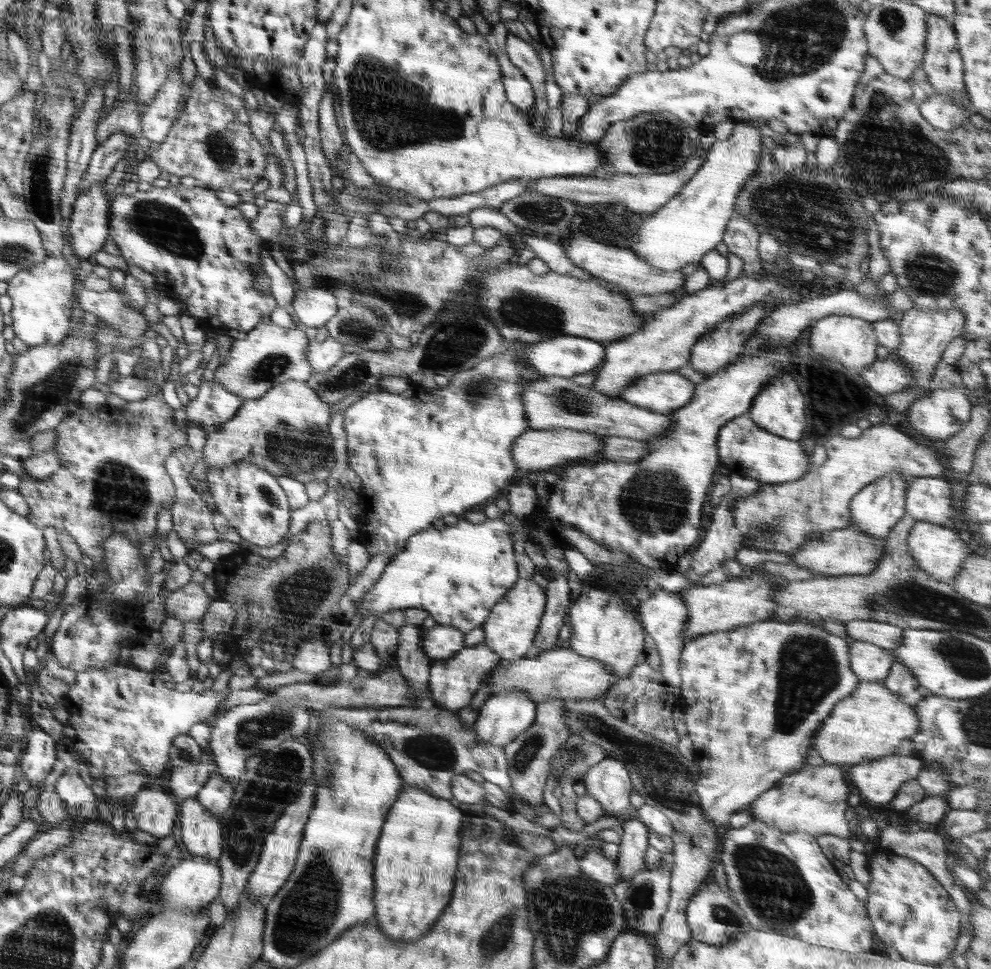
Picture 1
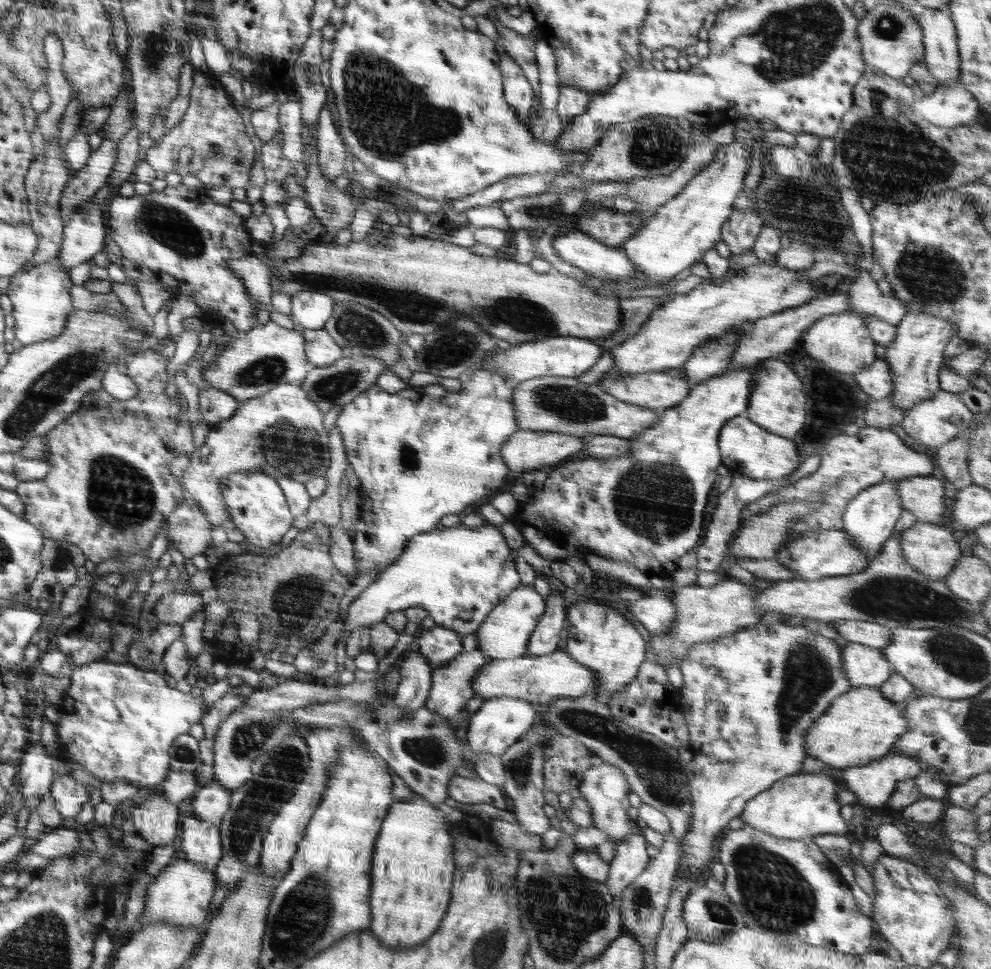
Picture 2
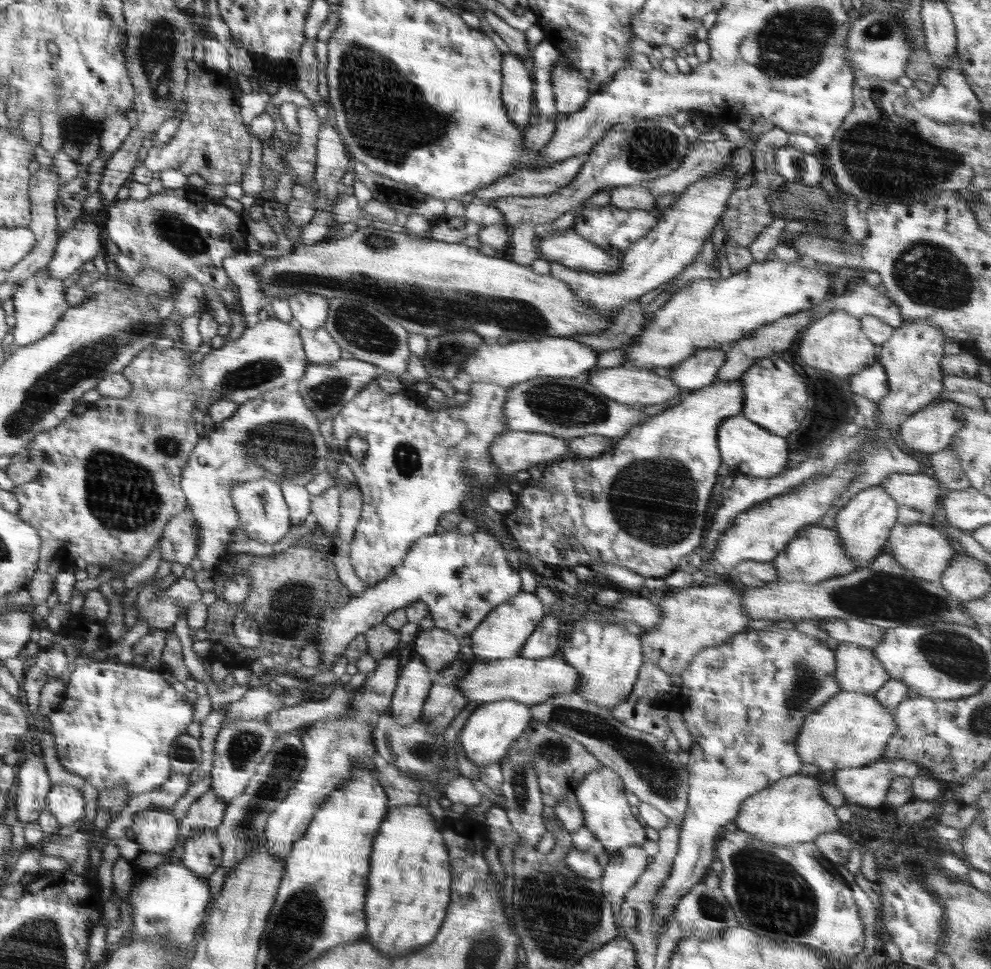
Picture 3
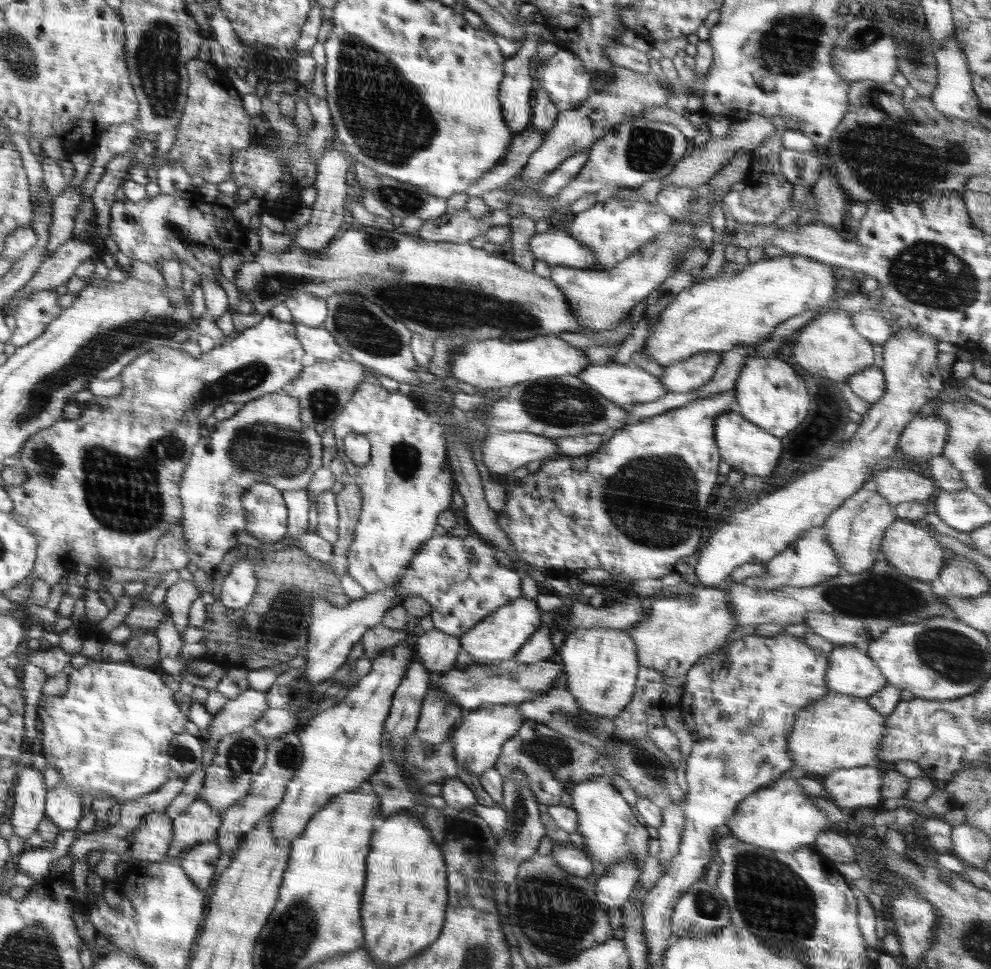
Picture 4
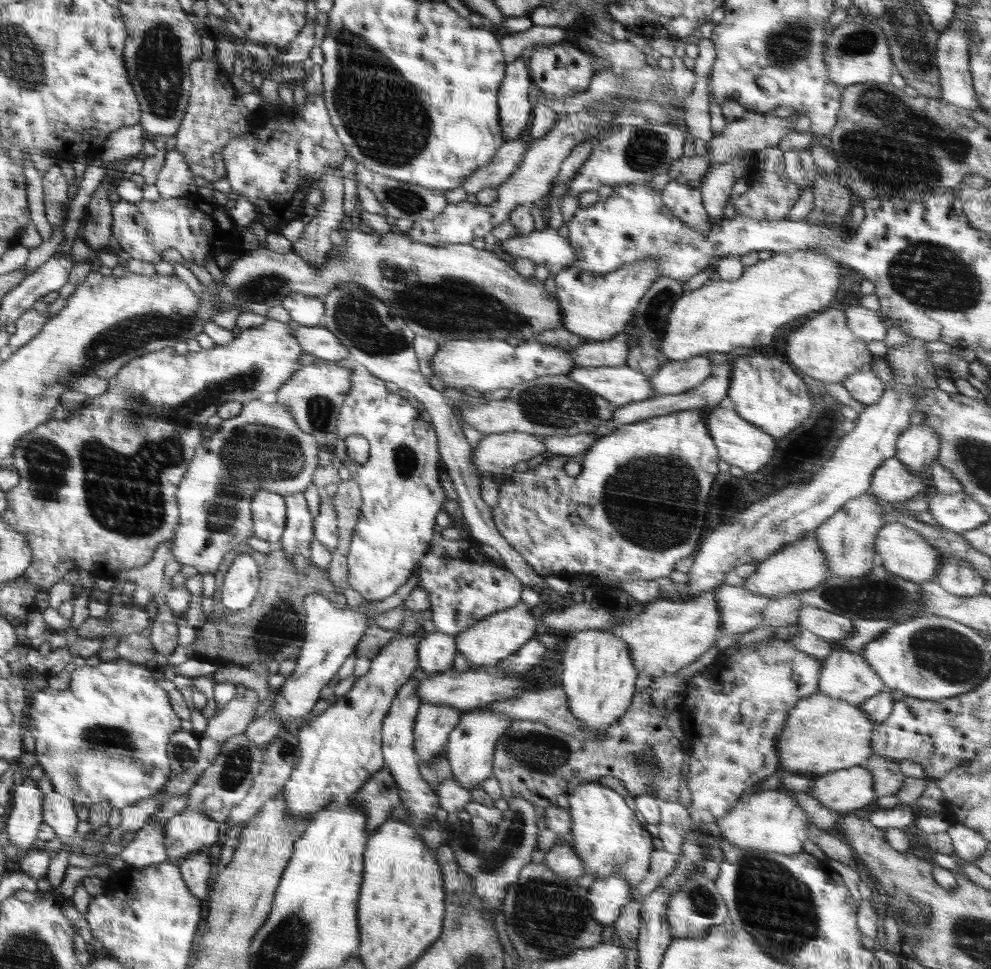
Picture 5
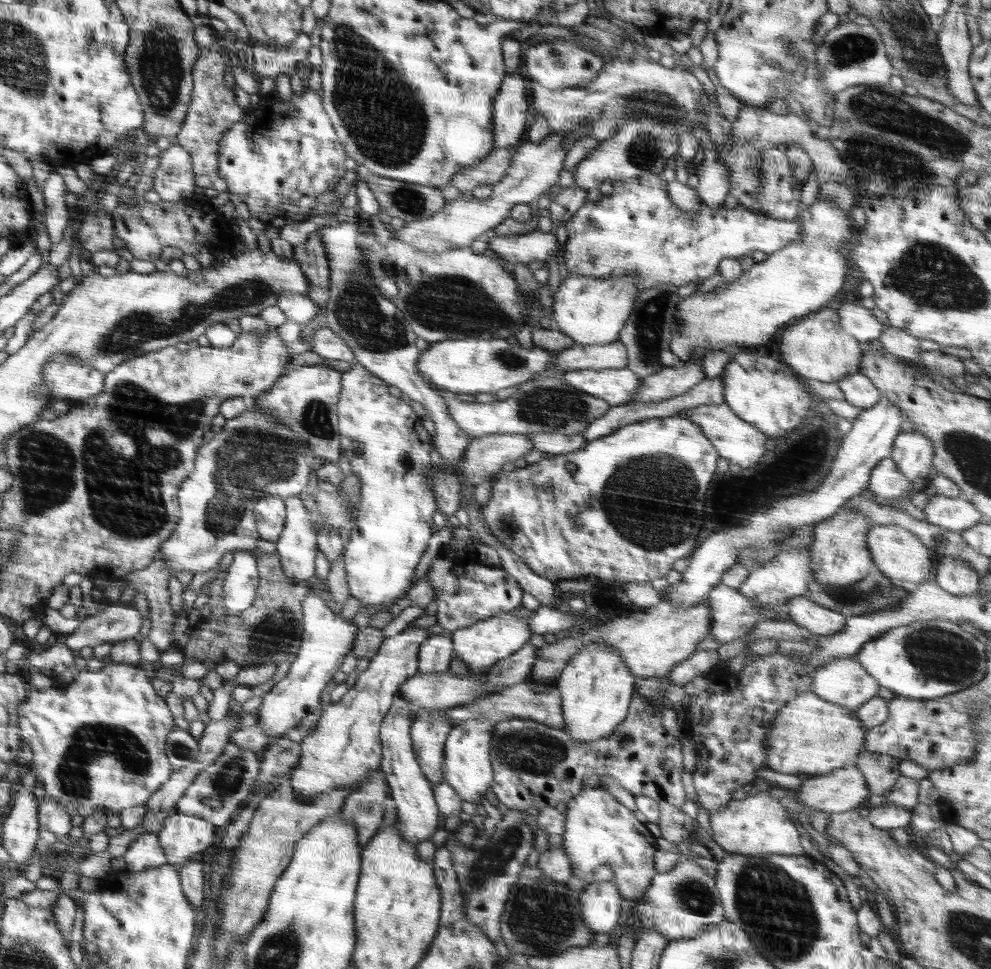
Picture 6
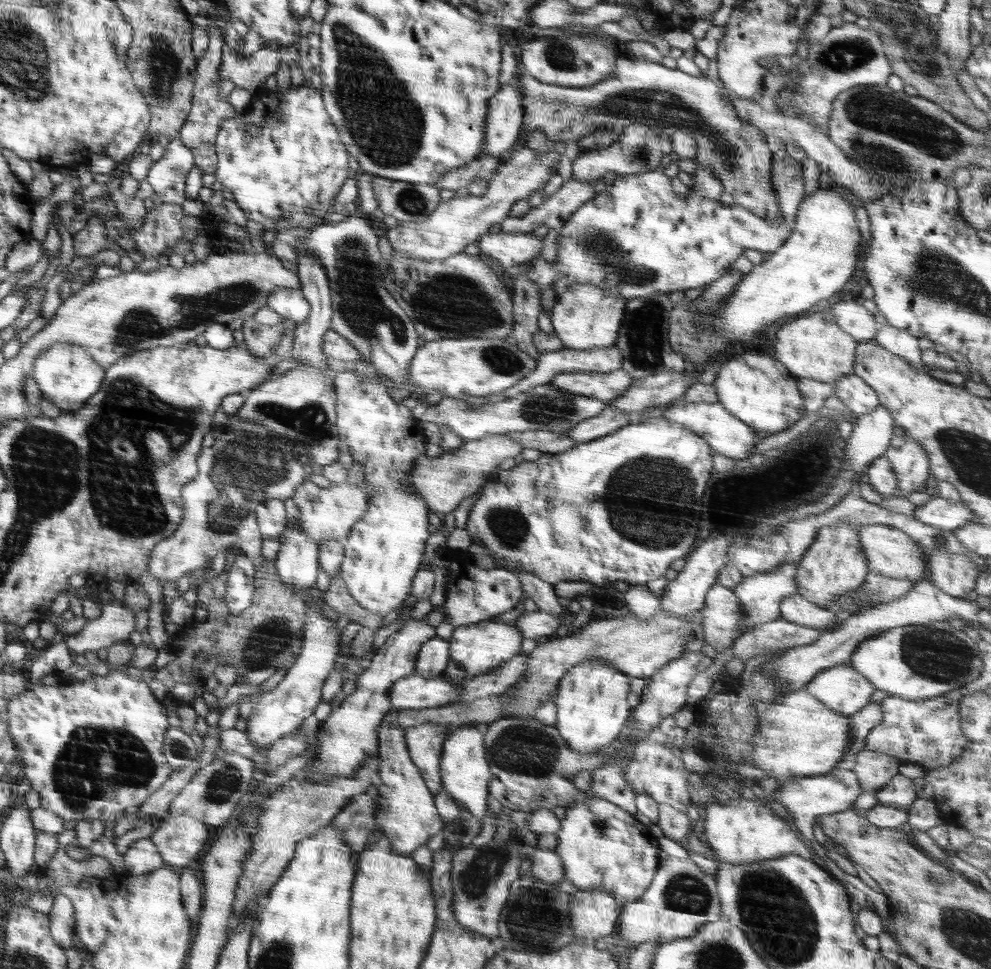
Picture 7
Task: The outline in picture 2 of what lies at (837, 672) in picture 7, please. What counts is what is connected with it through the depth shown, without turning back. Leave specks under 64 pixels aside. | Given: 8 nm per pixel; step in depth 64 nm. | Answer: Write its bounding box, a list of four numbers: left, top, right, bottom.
[842,642,890,687]

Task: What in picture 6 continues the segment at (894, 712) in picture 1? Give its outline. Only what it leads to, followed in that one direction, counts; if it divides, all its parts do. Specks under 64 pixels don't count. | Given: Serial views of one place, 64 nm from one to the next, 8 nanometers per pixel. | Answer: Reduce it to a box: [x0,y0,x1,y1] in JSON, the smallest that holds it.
[765,692,866,775]

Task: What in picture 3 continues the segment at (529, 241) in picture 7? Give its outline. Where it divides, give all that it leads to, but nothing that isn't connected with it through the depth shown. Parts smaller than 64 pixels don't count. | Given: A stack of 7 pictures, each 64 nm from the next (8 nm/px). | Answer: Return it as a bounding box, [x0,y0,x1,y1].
[538,229,623,273]

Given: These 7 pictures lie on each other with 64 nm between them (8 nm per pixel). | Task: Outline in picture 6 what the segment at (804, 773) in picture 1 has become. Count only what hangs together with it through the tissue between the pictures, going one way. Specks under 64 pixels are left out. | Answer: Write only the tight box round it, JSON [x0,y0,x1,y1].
[709,790,805,856]

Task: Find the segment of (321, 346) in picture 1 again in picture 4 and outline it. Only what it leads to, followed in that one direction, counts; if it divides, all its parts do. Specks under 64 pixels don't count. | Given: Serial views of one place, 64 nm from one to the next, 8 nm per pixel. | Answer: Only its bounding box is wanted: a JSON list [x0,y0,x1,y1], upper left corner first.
[294,324,342,361]

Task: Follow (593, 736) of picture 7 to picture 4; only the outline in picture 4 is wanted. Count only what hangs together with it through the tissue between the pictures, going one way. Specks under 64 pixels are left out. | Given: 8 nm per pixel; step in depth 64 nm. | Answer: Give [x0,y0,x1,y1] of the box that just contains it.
[558,626,640,720]

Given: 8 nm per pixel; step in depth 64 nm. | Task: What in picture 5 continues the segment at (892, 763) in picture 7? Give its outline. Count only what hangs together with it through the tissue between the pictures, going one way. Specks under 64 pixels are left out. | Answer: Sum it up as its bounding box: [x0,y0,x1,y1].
[863,755,905,799]

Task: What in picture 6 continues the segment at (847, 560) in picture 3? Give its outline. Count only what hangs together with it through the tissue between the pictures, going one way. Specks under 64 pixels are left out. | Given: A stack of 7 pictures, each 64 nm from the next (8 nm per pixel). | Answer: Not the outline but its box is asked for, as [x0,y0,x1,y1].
[737,543,813,608]

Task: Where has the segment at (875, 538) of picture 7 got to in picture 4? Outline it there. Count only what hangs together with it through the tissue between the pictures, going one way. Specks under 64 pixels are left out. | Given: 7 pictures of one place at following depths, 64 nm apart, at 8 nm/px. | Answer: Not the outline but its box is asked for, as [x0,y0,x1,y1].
[881,519,951,582]

